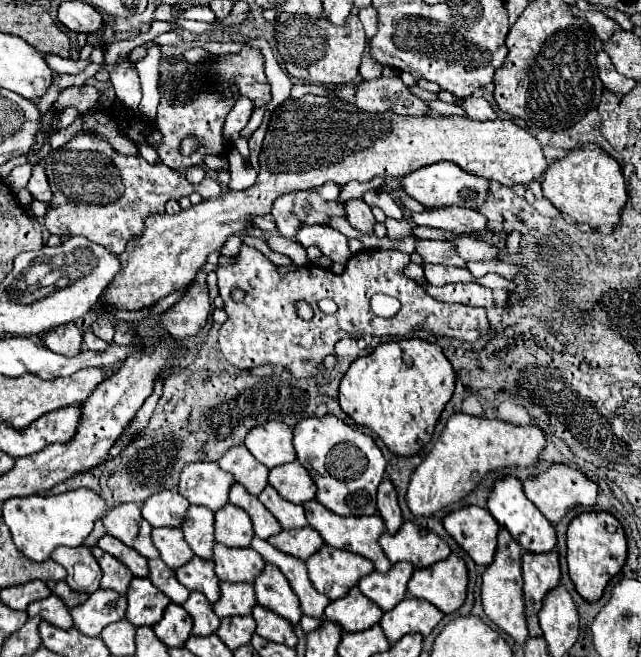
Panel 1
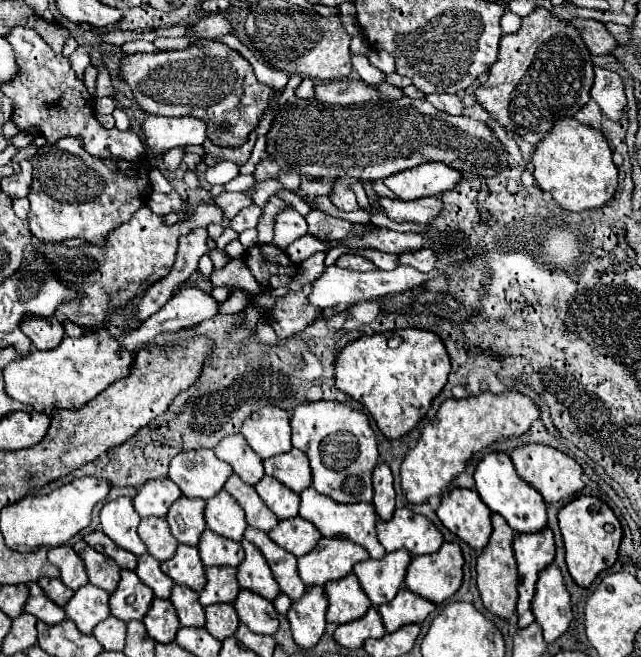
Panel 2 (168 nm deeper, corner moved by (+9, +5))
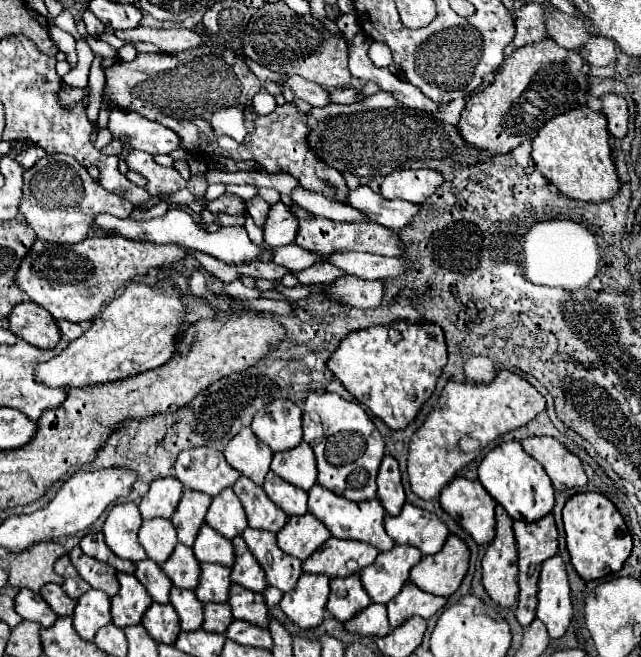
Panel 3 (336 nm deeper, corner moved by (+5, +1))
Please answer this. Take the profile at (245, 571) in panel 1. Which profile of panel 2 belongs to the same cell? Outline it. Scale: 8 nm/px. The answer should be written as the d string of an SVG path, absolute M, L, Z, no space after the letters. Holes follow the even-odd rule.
M208 528L200 536L198 550L206 568L208 566L240 566L240 562L244 560L244 550L240 542L226 540Z

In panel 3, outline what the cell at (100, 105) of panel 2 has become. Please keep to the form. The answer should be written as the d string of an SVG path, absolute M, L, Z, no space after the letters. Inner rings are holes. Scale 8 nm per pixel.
M112 110L106 128L110 130L112 138L128 144L130 150L142 150L152 156L168 154L180 148L180 140L176 134L172 134L172 130L148 118L142 118L136 112Z

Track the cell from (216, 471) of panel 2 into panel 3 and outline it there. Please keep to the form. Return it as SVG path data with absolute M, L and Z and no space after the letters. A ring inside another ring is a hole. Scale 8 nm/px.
M192 448L180 452L174 468L176 478L186 488L206 492L210 496L216 496L240 478L240 472L226 462L224 454L212 448Z

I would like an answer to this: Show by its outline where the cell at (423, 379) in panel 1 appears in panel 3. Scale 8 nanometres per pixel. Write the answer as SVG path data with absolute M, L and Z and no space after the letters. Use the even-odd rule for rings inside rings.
M394 320L392 328L402 334L398 344L390 342L390 324L350 332L330 356L328 368L360 404L370 408L392 430L400 430L414 420L434 392L436 380L446 366L446 342L442 328L432 322L416 324L410 320Z

